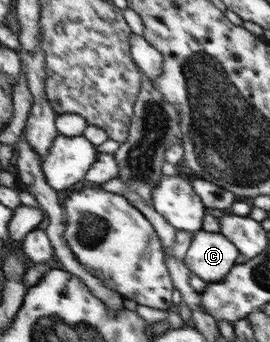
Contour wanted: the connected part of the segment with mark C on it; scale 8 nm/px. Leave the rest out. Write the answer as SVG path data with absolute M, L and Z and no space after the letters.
M198 231L184 263L209 283L221 283L237 265L241 251L224 234Z

